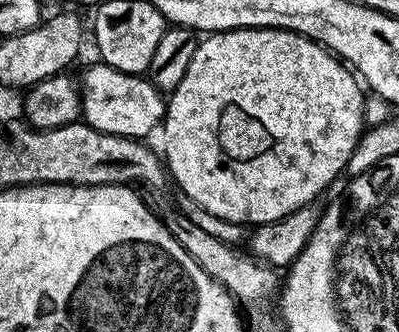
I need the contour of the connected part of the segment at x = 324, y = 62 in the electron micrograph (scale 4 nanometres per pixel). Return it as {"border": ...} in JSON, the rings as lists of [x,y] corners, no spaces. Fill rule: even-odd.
{"border":[[[240,29],[226,33],[210,33],[198,44],[197,50],[191,55],[183,79],[167,97],[163,122],[163,130],[165,129],[163,161],[167,166],[168,176],[172,180],[173,177],[177,180],[178,187],[182,189],[180,192],[184,196],[190,197],[196,205],[211,211],[211,215],[219,219],[234,221],[236,225],[242,227],[269,225],[272,221],[278,221],[299,211],[305,205],[313,205],[316,197],[340,173],[344,174],[348,170],[351,151],[355,151],[361,134],[366,128],[365,99],[362,82],[354,76],[350,66],[334,57],[329,50],[316,45],[314,41],[308,41],[298,33],[282,29]]]}

